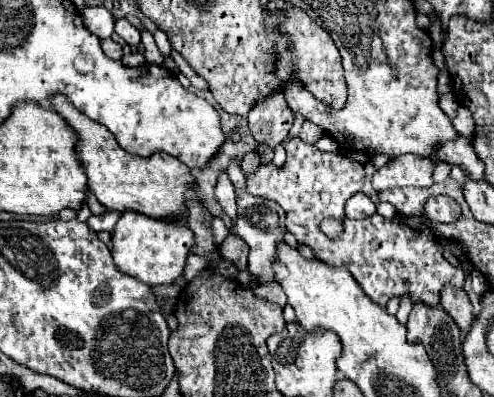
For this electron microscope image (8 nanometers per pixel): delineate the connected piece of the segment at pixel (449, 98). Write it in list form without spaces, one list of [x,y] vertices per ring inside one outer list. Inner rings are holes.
[[[452,92],[440,96],[440,108],[442,108],[442,112],[444,112],[448,118],[454,118],[456,108],[458,108],[458,102],[456,102],[456,98],[454,98]]]

